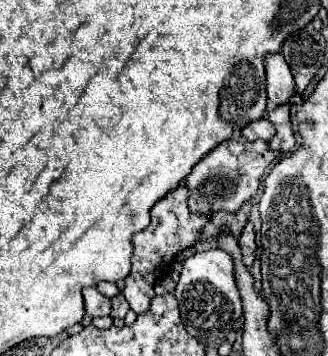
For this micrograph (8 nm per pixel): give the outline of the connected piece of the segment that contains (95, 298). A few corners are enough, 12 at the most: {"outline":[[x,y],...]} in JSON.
{"outline":[[96,287],[82,291],[86,315],[110,315],[110,299],[98,293]]}

